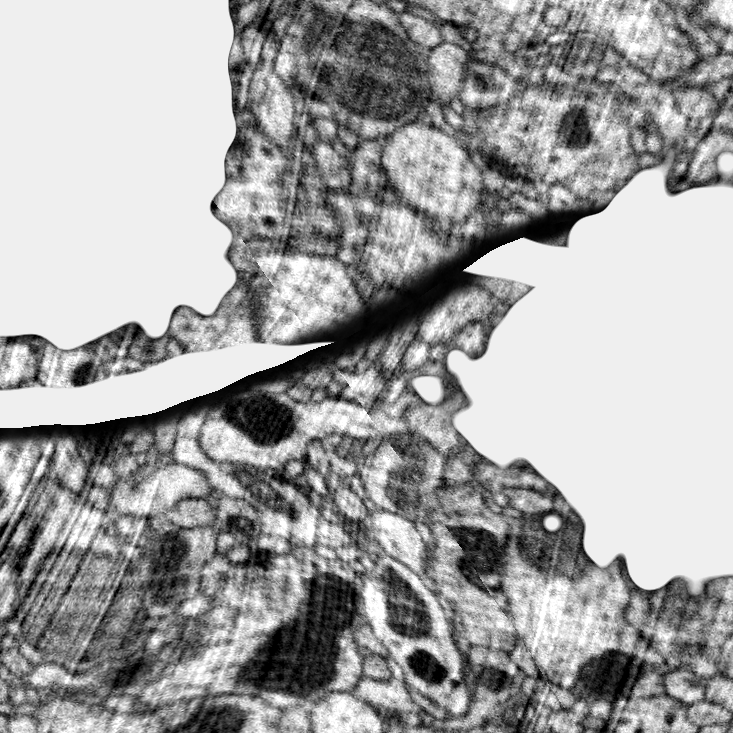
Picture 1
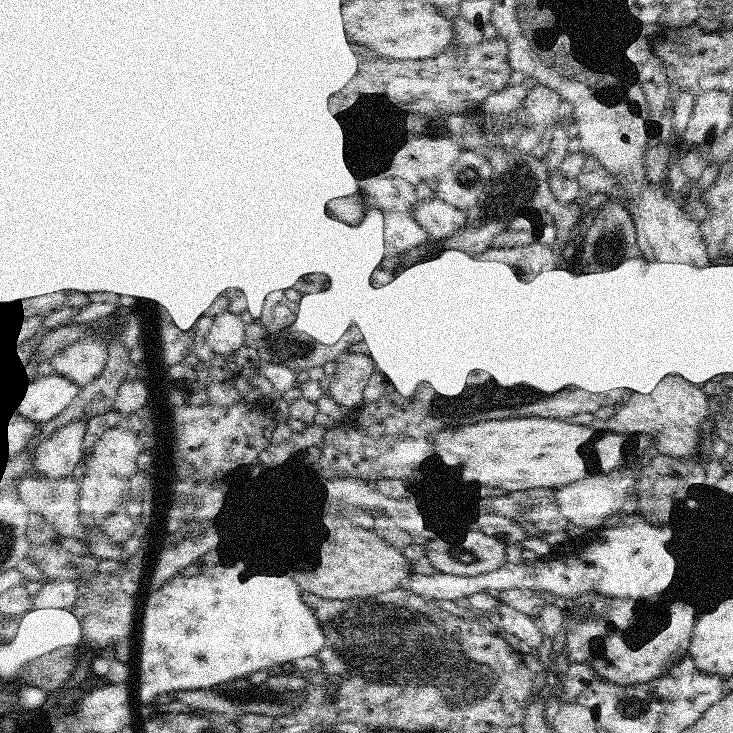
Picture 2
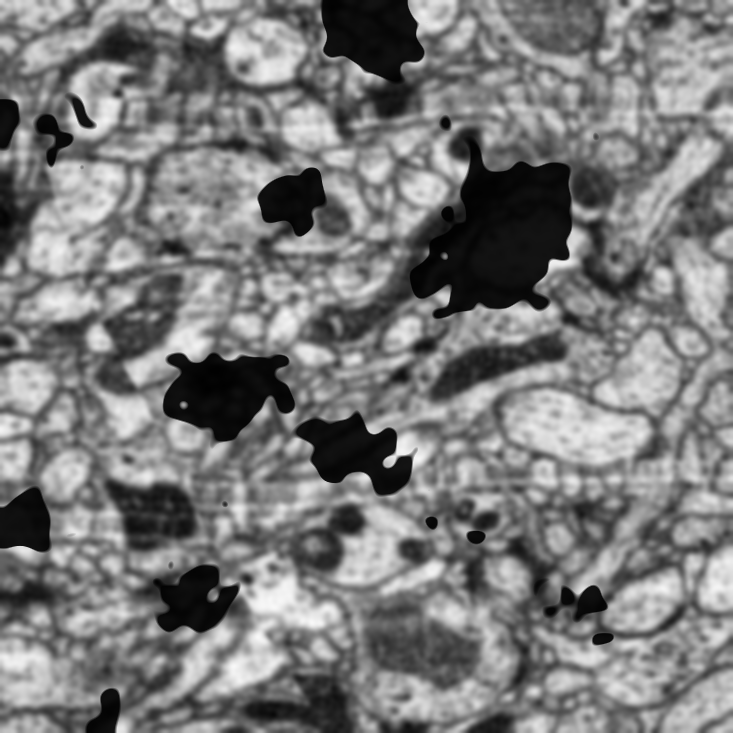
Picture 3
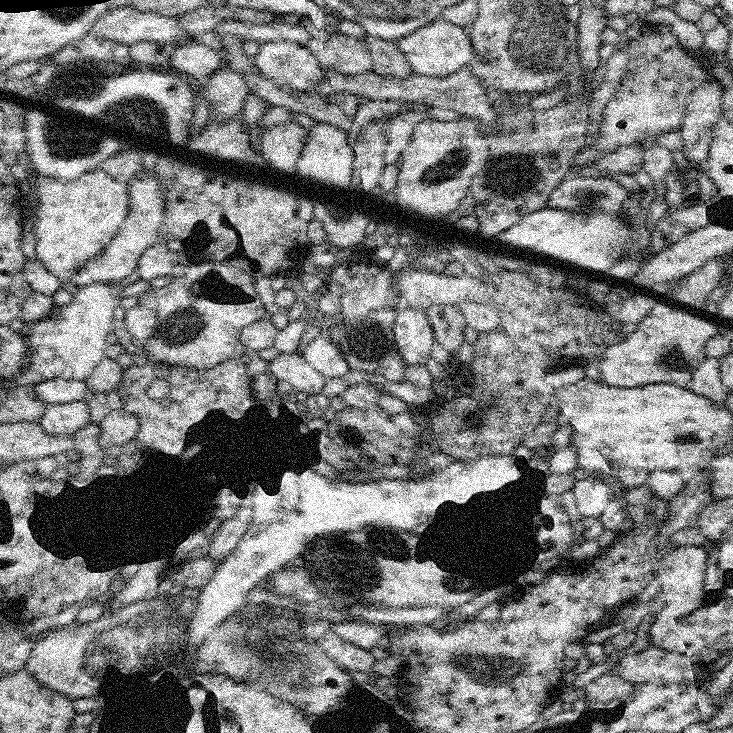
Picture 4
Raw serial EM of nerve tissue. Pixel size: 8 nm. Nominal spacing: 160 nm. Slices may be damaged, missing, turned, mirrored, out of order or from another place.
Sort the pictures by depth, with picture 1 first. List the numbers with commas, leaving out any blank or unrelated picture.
1, 2, 3, 4

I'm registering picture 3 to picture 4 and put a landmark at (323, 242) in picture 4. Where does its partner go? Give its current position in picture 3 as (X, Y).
(317, 231)

